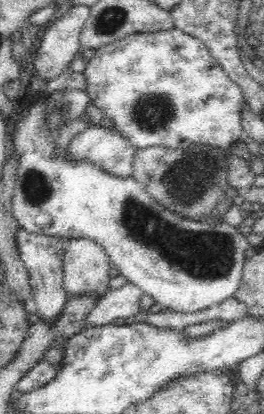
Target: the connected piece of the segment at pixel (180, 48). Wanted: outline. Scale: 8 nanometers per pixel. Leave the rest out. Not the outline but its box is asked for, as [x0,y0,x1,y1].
[83,28,248,149]

